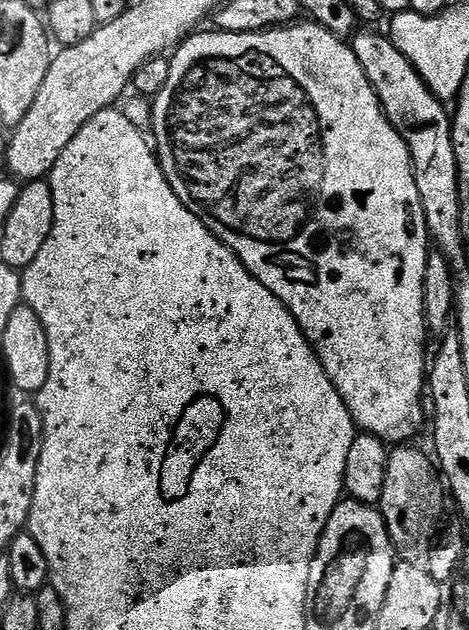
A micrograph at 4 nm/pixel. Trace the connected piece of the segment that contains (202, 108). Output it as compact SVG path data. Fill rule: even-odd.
M303 22L273 27L269 31L229 33L210 29L188 35L174 48L170 56L169 81L165 81L165 89L153 99L153 147L159 168L165 173L173 193L177 193L179 200L241 260L247 272L289 309L301 333L315 350L329 381L333 381L337 393L341 393L356 428L388 445L403 445L414 440L411 438L423 423L425 384L429 379L429 332L423 308L423 282L429 254L427 218L417 193L409 149L383 115L383 106L369 85L369 77L365 69L361 69L361 61L357 61L350 42L334 35L320 23Z

